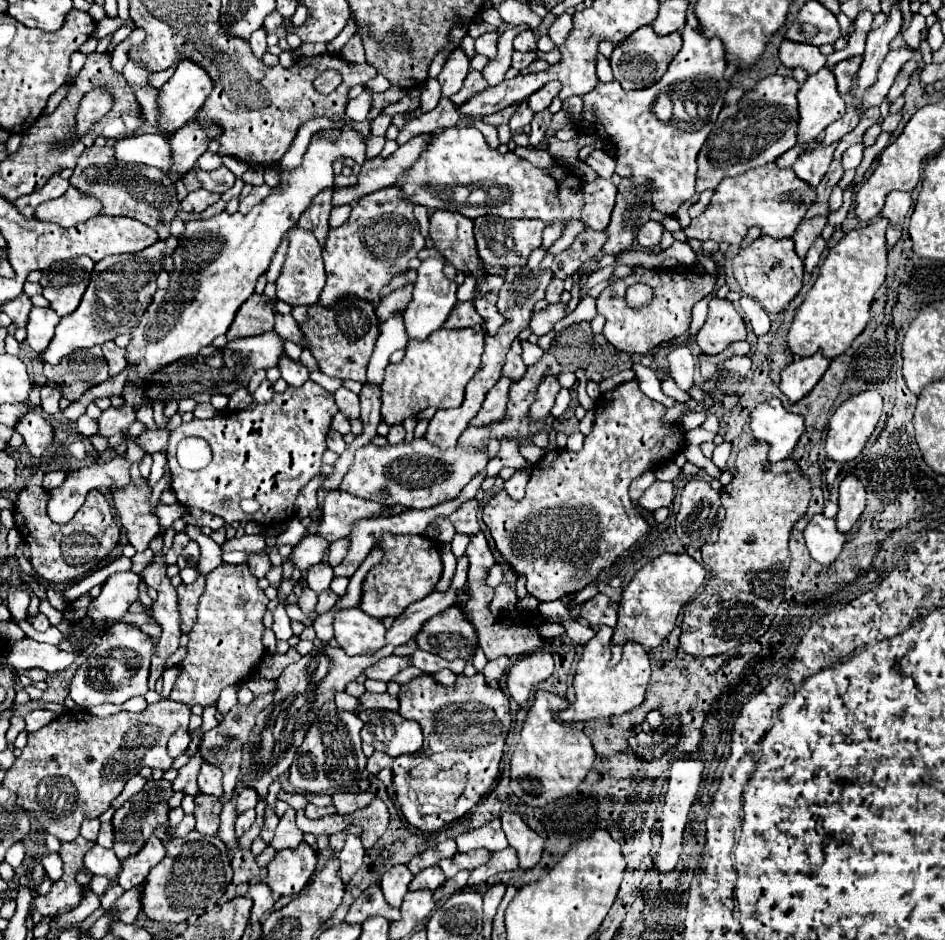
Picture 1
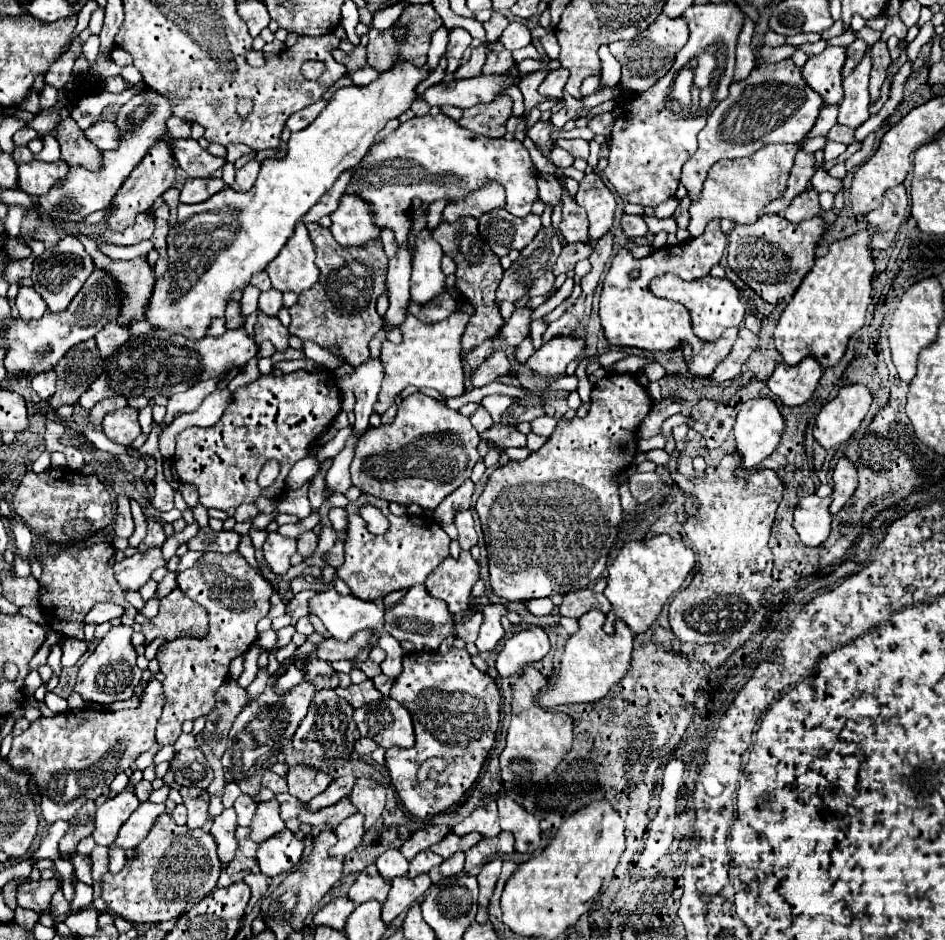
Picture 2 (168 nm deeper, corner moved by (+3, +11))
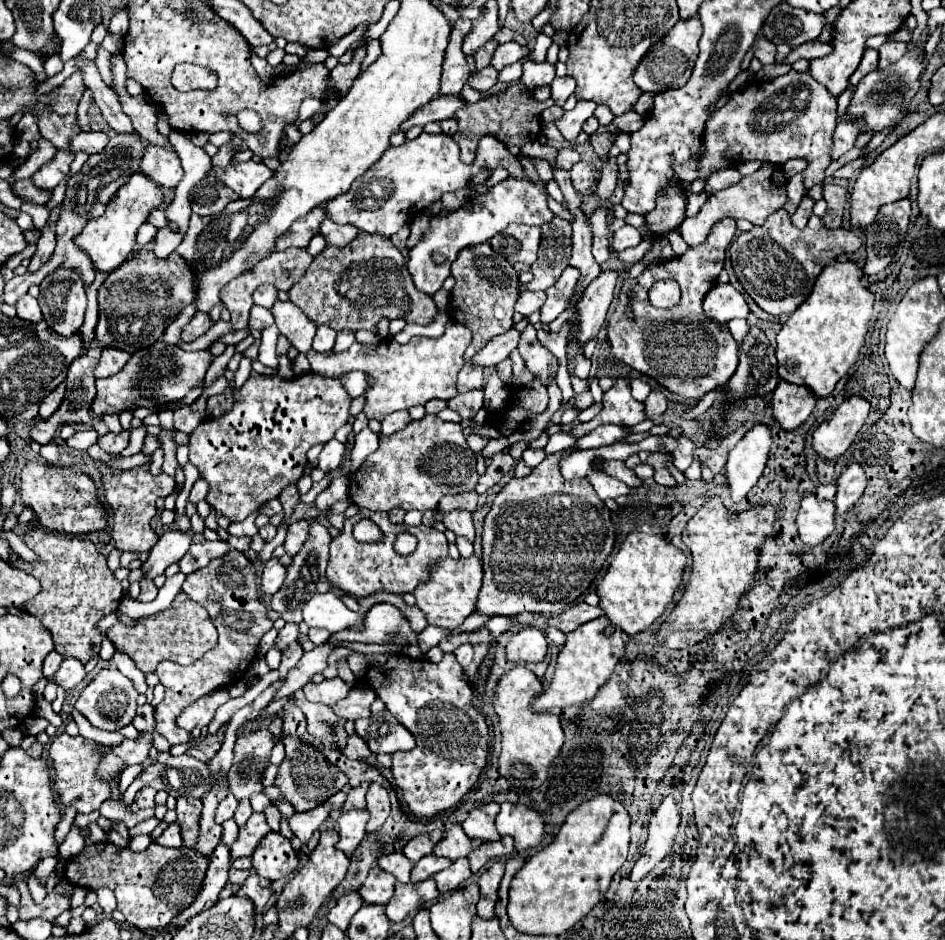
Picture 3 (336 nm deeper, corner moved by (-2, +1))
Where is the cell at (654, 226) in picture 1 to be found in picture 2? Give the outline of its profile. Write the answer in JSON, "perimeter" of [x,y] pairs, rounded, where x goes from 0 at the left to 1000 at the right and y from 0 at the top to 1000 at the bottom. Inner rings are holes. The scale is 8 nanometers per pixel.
{"perimeter":[[[659,228],[659,232],[657,232],[657,243],[659,243],[659,249],[661,249],[663,253],[676,253],[676,251],[683,251],[683,249],[685,249],[685,238],[680,236],[678,230]]]}

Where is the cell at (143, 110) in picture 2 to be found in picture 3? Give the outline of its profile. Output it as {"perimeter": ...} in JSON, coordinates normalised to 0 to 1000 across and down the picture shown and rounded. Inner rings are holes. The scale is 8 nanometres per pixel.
{"perimeter":[[[123,143],[121,147],[116,147],[116,151],[110,157],[110,162],[97,164],[89,172],[87,181],[80,183],[72,191],[70,209],[68,209],[68,213],[63,217],[63,230],[59,234],[59,266],[57,266],[57,270],[53,274],[53,279],[44,287],[40,287],[36,291],[15,294],[13,298],[6,300],[6,306],[4,306],[4,321],[6,323],[17,323],[19,317],[23,317],[34,302],[42,302],[49,291],[53,291],[55,287],[59,287],[63,283],[85,287],[89,302],[91,304],[97,302],[99,287],[95,283],[95,277],[91,274],[89,268],[85,268],[85,266],[80,266],[80,262],[76,262],[76,253],[78,253],[78,249],[85,249],[89,245],[89,240],[91,240],[91,236],[95,232],[104,232],[104,228],[112,226],[112,217],[116,215],[116,211],[121,211],[121,206],[127,202],[127,198],[131,198],[138,191],[138,185],[142,185],[146,181],[148,170],[150,170],[150,160],[152,160],[152,153],[144,143]],[[121,153],[125,153],[129,157],[129,162],[121,162]]]}

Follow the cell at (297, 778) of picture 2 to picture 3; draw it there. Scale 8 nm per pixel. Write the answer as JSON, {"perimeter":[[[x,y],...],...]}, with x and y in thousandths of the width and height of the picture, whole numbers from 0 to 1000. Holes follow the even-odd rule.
{"perimeter":[[[298,785],[298,789],[303,794],[303,806],[294,815],[294,826],[290,834],[296,838],[298,847],[313,860],[313,864],[324,864],[339,857],[351,845],[362,840],[362,836],[368,834],[368,828],[341,802],[337,802],[328,791],[322,791],[311,785]]]}

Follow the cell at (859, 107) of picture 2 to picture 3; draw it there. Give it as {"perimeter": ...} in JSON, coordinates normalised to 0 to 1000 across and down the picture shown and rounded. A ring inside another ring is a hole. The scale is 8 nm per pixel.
{"perimeter":[[[889,128],[887,134],[885,134],[885,140],[883,140],[883,155],[880,155],[880,168],[889,168],[891,164],[895,164],[906,147],[908,147],[908,138],[912,138],[912,130],[895,130],[895,128]]]}

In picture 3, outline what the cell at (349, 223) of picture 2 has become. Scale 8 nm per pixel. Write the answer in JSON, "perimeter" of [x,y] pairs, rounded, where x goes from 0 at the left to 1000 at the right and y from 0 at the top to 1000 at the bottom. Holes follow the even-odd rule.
{"perimeter":[[[345,232],[341,236],[341,240],[339,240],[337,247],[341,247],[345,251],[345,257],[347,260],[358,262],[358,264],[364,264],[364,262],[368,262],[379,251],[381,245],[377,240],[370,240],[370,238],[358,240],[356,236],[349,236],[349,232]]]}

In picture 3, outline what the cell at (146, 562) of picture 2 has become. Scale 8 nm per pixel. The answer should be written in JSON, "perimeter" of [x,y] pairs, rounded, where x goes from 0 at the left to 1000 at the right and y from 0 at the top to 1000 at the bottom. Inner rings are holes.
{"perimeter":[[[174,566],[167,574],[167,579],[159,585],[157,596],[150,600],[150,609],[154,617],[163,617],[165,613],[174,611],[174,606],[182,600],[188,598],[201,583],[203,570],[195,566]]]}

